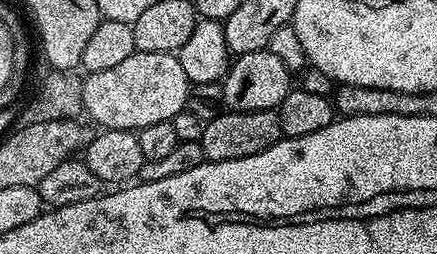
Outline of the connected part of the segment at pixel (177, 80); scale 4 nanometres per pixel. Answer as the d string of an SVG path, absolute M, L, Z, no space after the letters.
M136 52L117 64L108 68L106 72L93 72L82 79L83 83L83 109L86 117L89 116L96 122L96 127L104 130L133 130L139 131L149 124L169 122L177 112L187 109L187 94L192 83L185 76L185 68L181 68L175 54L162 54L161 52Z

